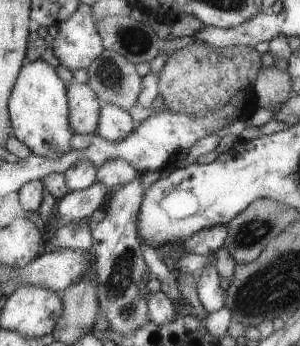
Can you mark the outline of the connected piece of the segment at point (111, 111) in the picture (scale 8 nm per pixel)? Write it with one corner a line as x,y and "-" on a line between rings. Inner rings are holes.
104,102
98,134
105,139
120,142
126,140
141,123
134,120
128,109

